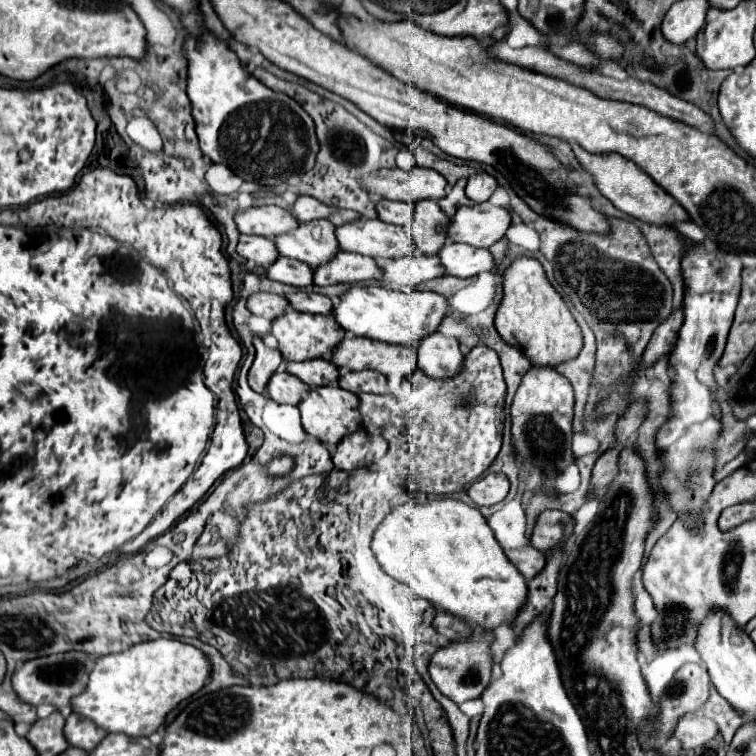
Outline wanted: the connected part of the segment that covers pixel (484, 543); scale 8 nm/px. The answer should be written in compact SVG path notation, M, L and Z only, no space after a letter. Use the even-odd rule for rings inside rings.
M444 498L426 504L408 502L396 508L378 526L372 540L372 550L384 572L410 586L416 596L428 600L436 610L454 614L486 632L492 632L502 624L510 626L516 620L516 614L524 608L524 602L528 600L526 580L506 558L484 516L478 512L478 508L472 508L458 500Z

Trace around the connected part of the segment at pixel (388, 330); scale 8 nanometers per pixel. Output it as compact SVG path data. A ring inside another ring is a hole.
M354 286L340 298L340 306L334 308L336 322L354 336L380 340L386 344L408 344L418 348L420 340L434 334L448 314L448 298L436 292L412 290L404 294L382 286Z

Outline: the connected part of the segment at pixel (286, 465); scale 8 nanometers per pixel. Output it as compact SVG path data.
M272 458L264 470L268 476L288 476L292 472L292 458Z

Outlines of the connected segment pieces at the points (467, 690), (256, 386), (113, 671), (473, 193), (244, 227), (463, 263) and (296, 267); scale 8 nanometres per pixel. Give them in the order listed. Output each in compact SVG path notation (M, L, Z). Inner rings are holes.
M480 632L480 636L472 634L468 640L452 642L444 648L440 648L432 662L430 662L430 676L434 684L456 704L462 704L466 700L478 698L484 688L490 682L490 644L494 640L494 634Z
M254 338L254 346L256 346L256 358L248 372L248 386L258 394L266 394L268 380L282 364L282 354L278 350L266 348L260 338Z
M158 638L158 640L132 646L126 652L100 656L94 664L94 670L90 672L90 682L86 690L80 696L72 698L70 704L72 704L72 712L80 712L82 716L94 720L106 732L122 732L132 738L150 736L164 724L168 712L172 712L182 700L200 692L204 684L210 680L210 676L212 676L212 664L208 662L202 650L184 644L176 638Z
M476 174L468 178L468 186L466 186L466 196L472 202L486 202L492 192L496 190L496 180L490 174Z
M262 206L248 208L236 214L236 224L242 234L256 234L274 240L280 234L286 234L298 226L296 218L284 208L278 206Z
M448 240L442 246L442 250L438 252L438 258L440 258L442 266L446 268L446 272L450 276L458 276L458 278L478 276L480 272L494 268L494 258L488 250L480 250L480 248L472 248L468 244L456 244L456 242L448 242Z
M280 256L266 270L266 276L272 280L278 280L282 284L290 284L290 286L298 286L298 288L306 288L306 286L314 284L310 266L304 266L304 262L296 262L292 258L284 258L284 256Z

